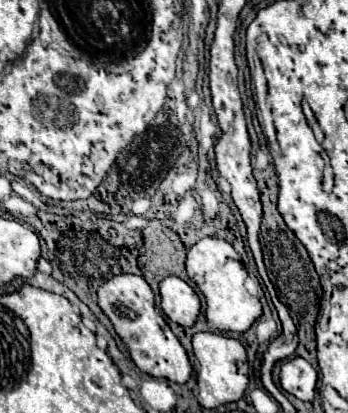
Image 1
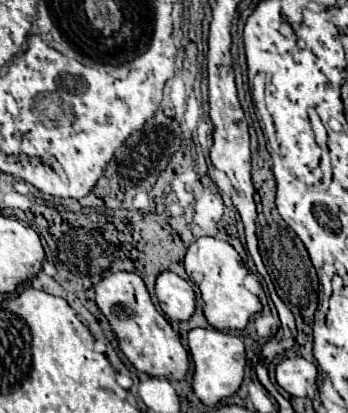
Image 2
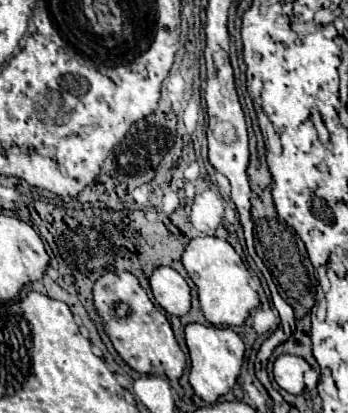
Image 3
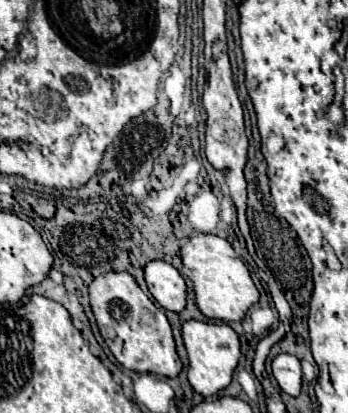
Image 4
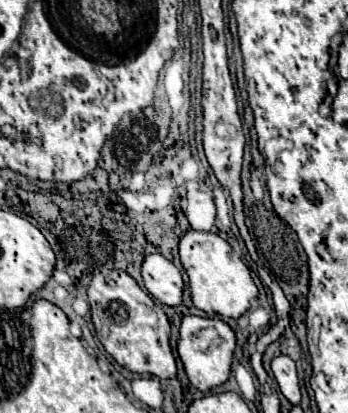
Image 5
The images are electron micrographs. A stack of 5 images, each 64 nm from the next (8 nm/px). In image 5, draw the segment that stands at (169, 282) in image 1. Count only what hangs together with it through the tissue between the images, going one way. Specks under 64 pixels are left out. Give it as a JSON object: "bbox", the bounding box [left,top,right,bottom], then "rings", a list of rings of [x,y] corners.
{"bbox":[142,254,182,306],"rings":[[[148,254],[142,262],[142,278],[146,290],[166,306],[178,306],[182,302],[182,274],[162,254]]]}

